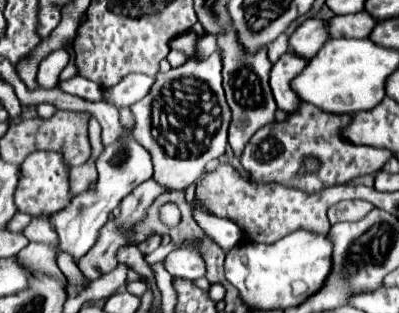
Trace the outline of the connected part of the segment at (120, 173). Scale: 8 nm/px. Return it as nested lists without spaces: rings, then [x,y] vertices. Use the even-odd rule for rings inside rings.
[[[125,136],[111,146],[105,146],[101,156],[97,158],[97,172],[99,172],[99,180],[95,188],[85,190],[79,196],[73,196],[69,206],[53,216],[53,226],[61,240],[61,250],[73,254],[75,260],[79,260],[83,252],[87,252],[97,242],[99,228],[107,222],[109,214],[119,206],[119,202],[133,188],[137,188],[137,184],[143,184],[153,176],[153,164],[149,152],[143,146],[139,146],[133,138]]]

